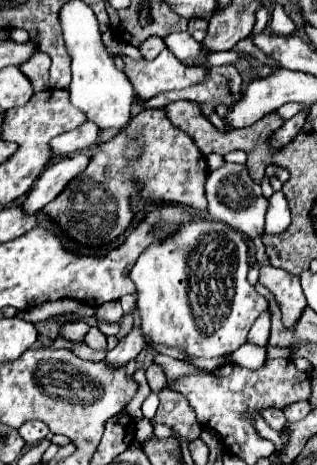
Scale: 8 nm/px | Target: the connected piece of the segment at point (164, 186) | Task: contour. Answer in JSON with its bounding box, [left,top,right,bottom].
[44,109,206,247]

